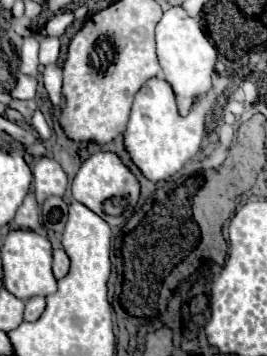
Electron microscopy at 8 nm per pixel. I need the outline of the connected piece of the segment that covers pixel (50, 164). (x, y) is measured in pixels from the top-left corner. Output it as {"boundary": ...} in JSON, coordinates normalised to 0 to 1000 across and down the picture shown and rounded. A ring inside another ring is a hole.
{"boundary":[[[154,441],[124,469],[124,542],[139,553],[139,576],[191,548],[236,548],[251,531],[251,492],[228,463],[184,441]]]}

